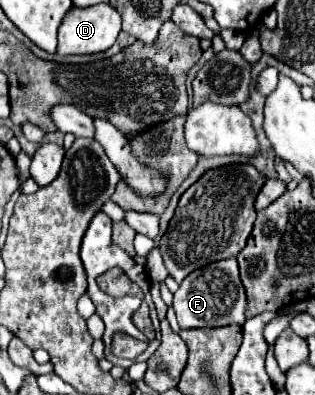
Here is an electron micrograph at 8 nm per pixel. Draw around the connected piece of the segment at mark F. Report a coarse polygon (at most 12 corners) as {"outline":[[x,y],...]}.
{"outline":[[236,259],[192,271],[174,293],[182,329],[244,325]]}

